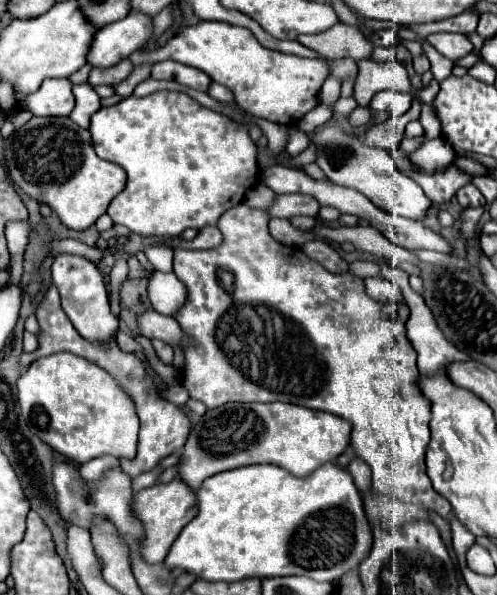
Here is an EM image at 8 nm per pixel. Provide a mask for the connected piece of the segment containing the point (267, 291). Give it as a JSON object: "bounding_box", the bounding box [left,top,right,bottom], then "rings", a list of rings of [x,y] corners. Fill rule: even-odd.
{"bounding_box":[173,203,451,527],"rings":[[[241,203],[239,207],[233,207],[233,209],[229,209],[227,213],[223,213],[221,215],[221,219],[219,219],[219,223],[217,223],[217,227],[221,229],[221,233],[223,233],[223,243],[221,245],[217,245],[215,249],[175,249],[175,259],[173,259],[173,273],[177,275],[177,279],[179,281],[183,281],[183,285],[185,285],[185,289],[187,289],[187,297],[185,297],[185,303],[177,309],[177,313],[173,315],[173,319],[183,327],[183,331],[187,331],[189,335],[191,335],[191,339],[195,339],[195,347],[191,347],[191,351],[185,351],[185,373],[183,373],[183,387],[189,391],[189,395],[191,395],[191,399],[197,399],[197,401],[201,401],[201,403],[205,403],[209,409],[211,407],[219,407],[219,405],[223,405],[223,403],[231,403],[231,401],[239,401],[239,403],[251,403],[251,401],[259,401],[259,403],[269,403],[269,401],[285,401],[285,403],[293,403],[293,405],[303,405],[303,407],[307,407],[307,409],[315,409],[315,411],[327,411],[327,413],[331,413],[329,409],[335,409],[337,413],[333,413],[333,415],[339,415],[339,417],[343,417],[343,419],[347,419],[347,421],[351,421],[351,425],[353,425],[353,435],[351,435],[351,447],[355,449],[355,453],[361,457],[361,459],[365,459],[367,463],[369,463],[369,467],[371,467],[371,471],[373,471],[373,483],[371,483],[371,495],[367,497],[369,501],[365,501],[365,511],[367,511],[367,517],[371,517],[373,521],[385,521],[389,527],[401,527],[403,523],[409,523],[409,521],[415,521],[415,519],[429,519],[429,515],[427,515],[427,511],[431,509],[431,511],[435,511],[435,513],[439,513],[441,517],[447,517],[449,513],[451,513],[451,505],[447,503],[447,499],[443,499],[439,493],[435,493],[433,491],[433,487],[431,487],[431,481],[429,481],[429,477],[427,477],[427,473],[425,473],[425,451],[427,451],[427,445],[429,445],[429,439],[431,439],[431,435],[429,435],[429,419],[431,419],[431,403],[429,403],[429,399],[423,395],[423,391],[421,391],[421,387],[419,387],[419,371],[417,371],[417,351],[411,347],[411,343],[409,343],[409,339],[407,339],[407,329],[405,329],[405,325],[407,325],[407,321],[409,321],[409,307],[405,305],[405,303],[401,303],[401,305],[389,305],[389,303],[381,303],[381,301],[375,301],[375,299],[371,299],[369,295],[367,295],[367,291],[365,291],[365,283],[363,283],[363,279],[361,277],[357,277],[357,275],[353,275],[353,273],[343,273],[343,275],[335,275],[335,273],[329,273],[325,267],[319,267],[319,263],[315,263],[311,257],[307,257],[307,255],[303,255],[303,251],[301,249],[297,249],[297,247],[287,247],[287,245],[283,245],[283,243],[279,243],[279,241],[275,241],[271,235],[269,235],[269,231],[267,231],[267,213],[265,211],[259,211],[259,209],[251,209],[251,207],[247,207],[245,203]]]}

